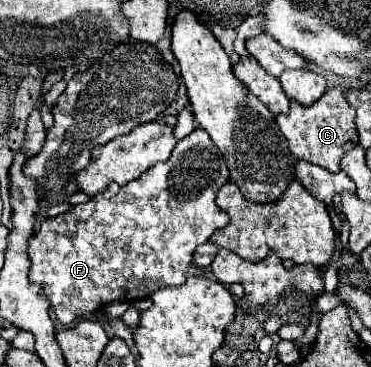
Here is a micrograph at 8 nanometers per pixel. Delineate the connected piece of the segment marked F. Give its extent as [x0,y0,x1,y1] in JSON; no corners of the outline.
[28,128,228,326]

